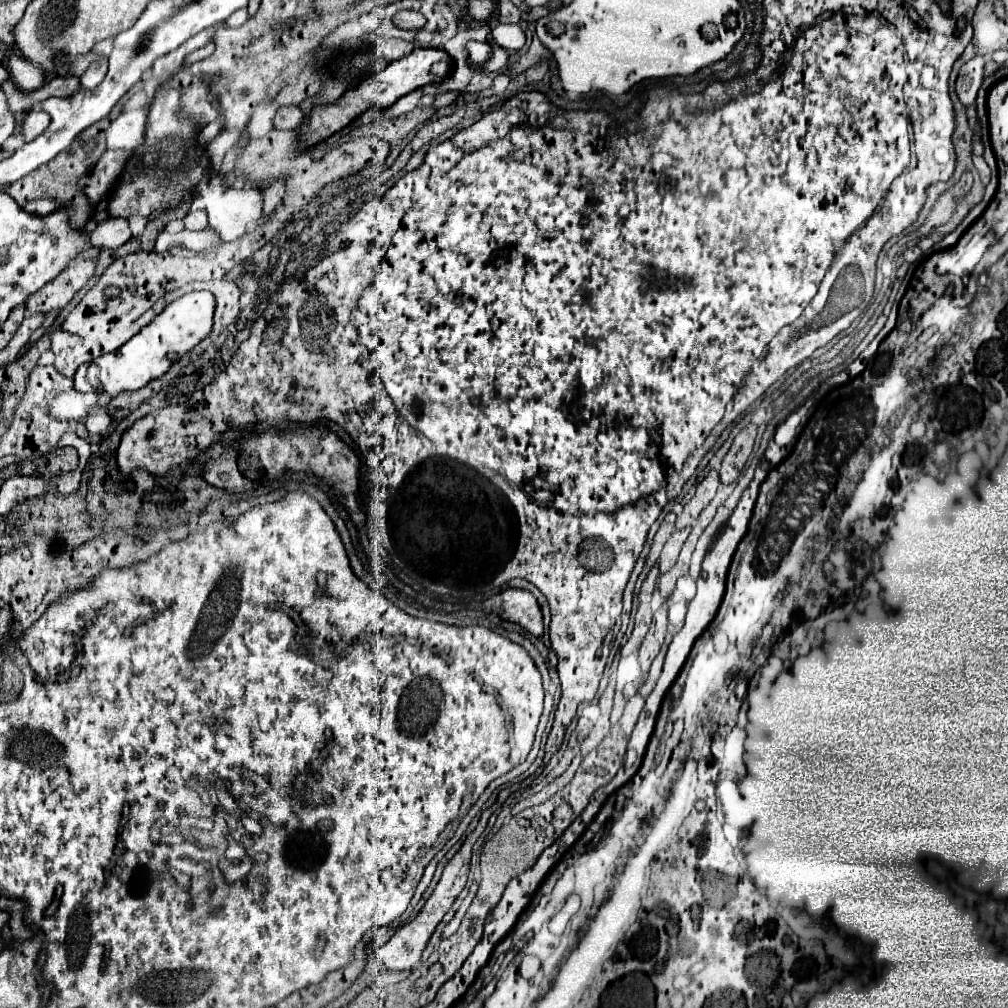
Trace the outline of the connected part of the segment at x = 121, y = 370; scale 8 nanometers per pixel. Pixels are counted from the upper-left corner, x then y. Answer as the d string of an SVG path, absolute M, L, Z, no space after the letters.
M190 292L168 304L162 314L158 314L148 326L144 326L134 338L130 338L116 352L92 360L92 364L96 364L100 370L98 382L102 386L102 392L114 398L120 392L138 390L146 386L150 380L164 376L176 360L180 360L186 352L190 352L210 334L212 316L214 316L214 296L210 292Z

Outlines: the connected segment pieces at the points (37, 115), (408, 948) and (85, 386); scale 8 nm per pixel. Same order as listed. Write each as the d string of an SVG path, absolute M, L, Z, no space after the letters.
M30 110L26 114L24 122L22 122L22 136L24 136L24 140L26 142L34 140L36 136L40 136L46 130L48 124L50 124L50 116L46 112L42 112L42 110Z
M488 808L488 810L482 812L478 826L476 826L474 832L466 838L466 842L462 844L462 848L458 850L458 854L446 864L438 886L434 888L432 896L426 900L426 904L424 904L424 908L420 910L420 914L418 914L410 924L404 924L402 928L398 928L398 930L394 932L394 936L392 936L384 946L380 946L380 948L376 950L378 960L380 960L388 970L412 970L412 968L416 968L416 966L420 964L420 954L422 954L422 950L426 948L426 944L428 944L434 928L440 924L440 920L444 918L444 914L450 910L450 906L454 904L454 900L458 898L458 894L460 894L460 892L464 890L464 886L466 886L466 866L470 864L470 852L472 852L472 846L474 846L474 842L478 840L478 836L484 832L490 814L492 814L492 808Z
M90 362L82 364L78 368L78 374L74 376L74 388L78 392L90 392L90 378L88 378L88 370L90 370Z

